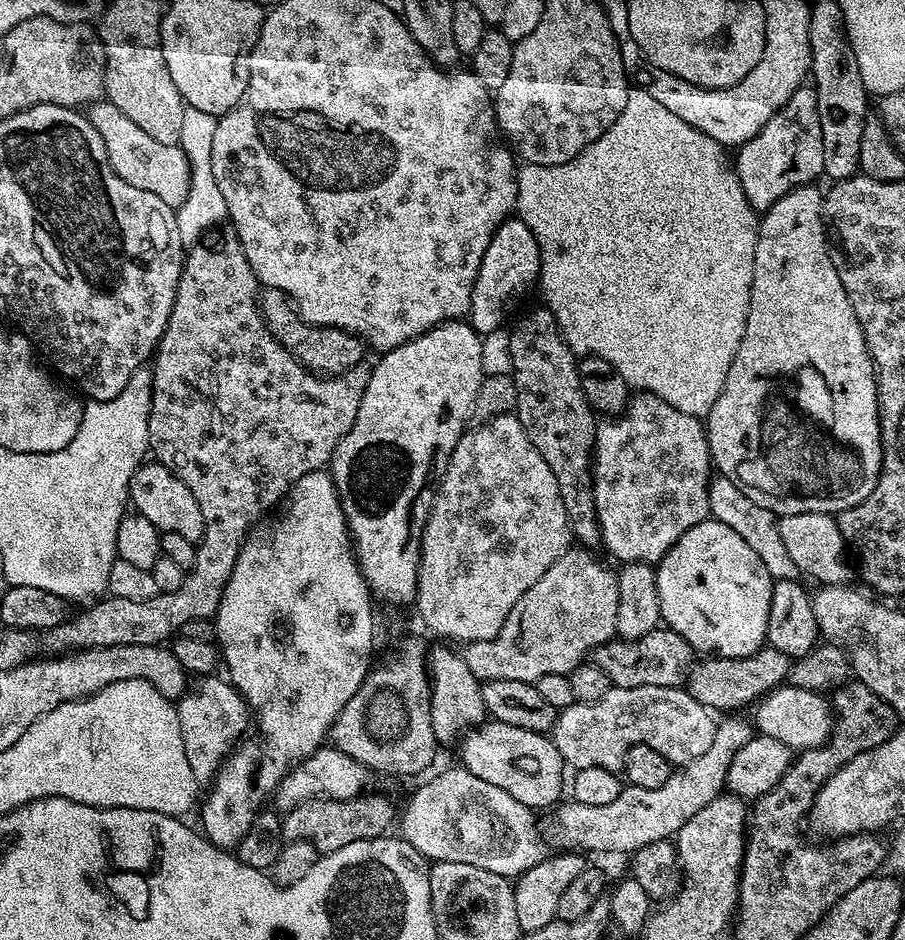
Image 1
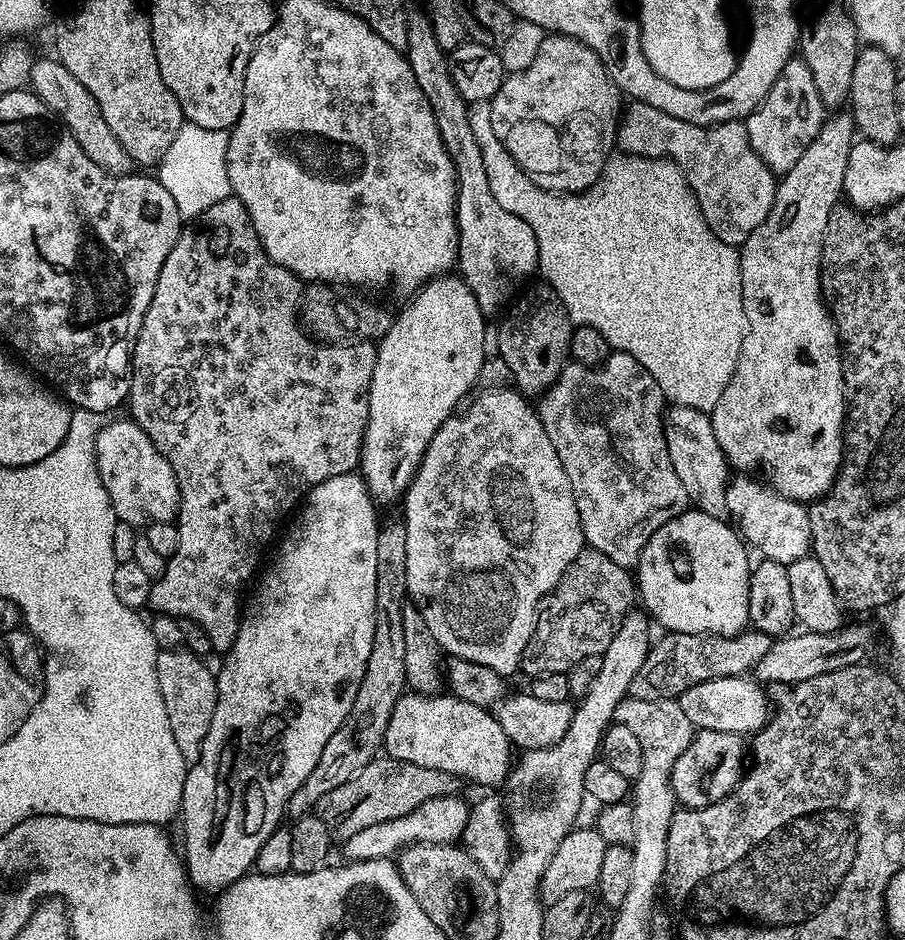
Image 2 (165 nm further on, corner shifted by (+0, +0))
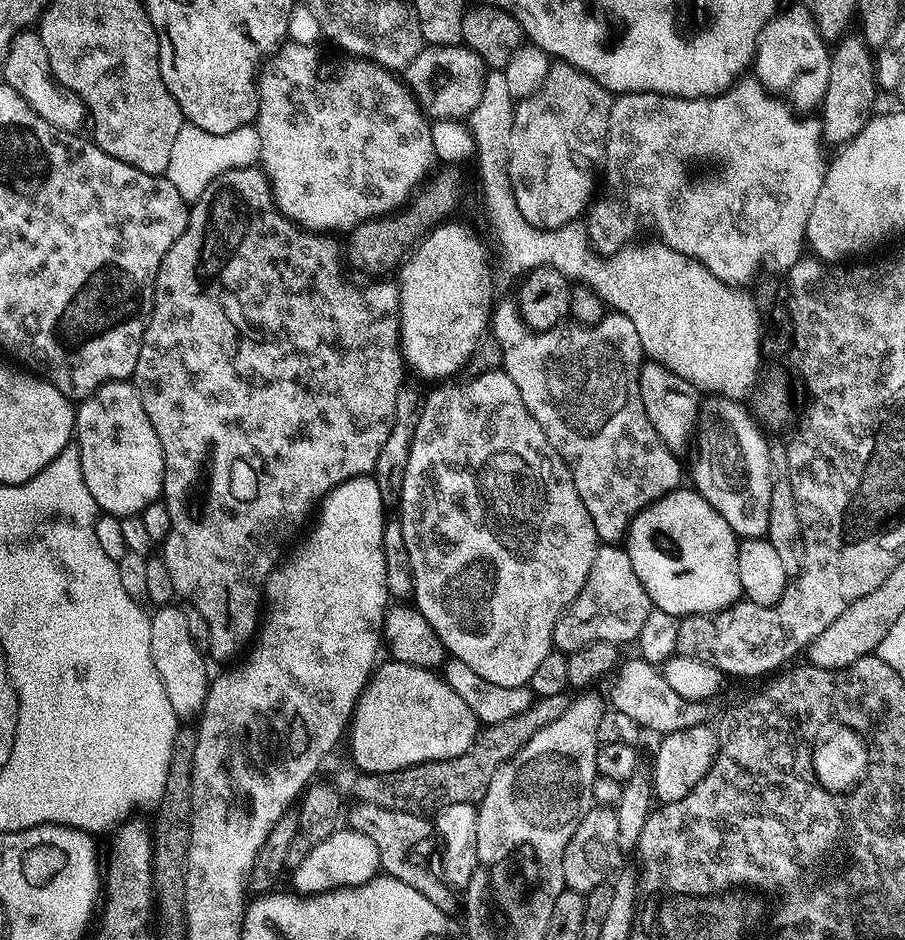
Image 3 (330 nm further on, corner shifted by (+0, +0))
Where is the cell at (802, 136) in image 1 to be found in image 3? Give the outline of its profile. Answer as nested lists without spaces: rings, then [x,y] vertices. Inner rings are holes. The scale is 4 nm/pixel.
[[[803,3],[787,8],[777,12],[760,35],[754,76],[765,91],[787,102],[797,113],[812,114],[808,112],[823,105],[826,82],[830,82],[830,48],[820,37],[816,22]]]

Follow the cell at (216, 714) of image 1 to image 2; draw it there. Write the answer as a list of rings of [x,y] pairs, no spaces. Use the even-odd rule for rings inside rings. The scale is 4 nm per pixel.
[[[189,650],[161,652],[158,654],[156,673],[158,690],[162,690],[162,702],[166,702],[166,714],[170,718],[170,730],[178,750],[182,750],[185,764],[191,766],[200,759],[202,744],[210,730],[212,711],[216,705],[216,676]]]

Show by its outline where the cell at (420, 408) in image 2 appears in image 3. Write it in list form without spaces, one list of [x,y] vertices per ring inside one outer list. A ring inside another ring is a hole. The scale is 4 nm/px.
[[[445,222],[437,224],[415,248],[412,249],[410,255],[403,261],[402,267],[399,269],[398,287],[400,289],[400,351],[402,353],[405,365],[409,369],[412,368],[424,380],[436,380],[432,382],[444,382],[452,376],[456,371],[463,369],[467,365],[469,358],[474,354],[476,343],[489,331],[490,317],[494,307],[494,299],[492,300],[492,268],[488,265],[488,252],[480,245],[479,240],[472,234],[468,228],[463,228],[460,224],[452,224],[453,222]]]

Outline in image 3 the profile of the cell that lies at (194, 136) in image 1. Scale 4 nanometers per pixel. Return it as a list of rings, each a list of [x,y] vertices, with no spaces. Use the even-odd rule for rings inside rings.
[[[185,123],[182,130],[178,130],[178,138],[174,138],[174,147],[170,150],[170,166],[166,173],[168,181],[182,194],[182,198],[195,202],[226,170],[231,168],[247,168],[255,165],[260,159],[260,139],[255,127],[230,130],[230,134],[210,134],[198,126]]]

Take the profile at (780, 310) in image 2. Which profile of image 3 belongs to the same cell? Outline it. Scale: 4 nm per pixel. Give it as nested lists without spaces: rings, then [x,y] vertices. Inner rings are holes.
[[[848,34],[831,49],[830,82],[826,82],[826,94],[822,105],[822,136],[835,146],[843,146],[861,132],[874,115],[876,104],[876,64],[873,51],[859,35]]]

